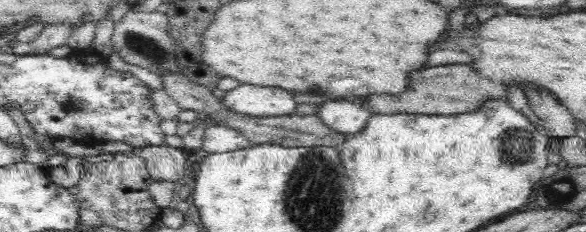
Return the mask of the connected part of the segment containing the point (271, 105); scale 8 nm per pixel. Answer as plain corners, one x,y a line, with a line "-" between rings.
239,85
225,94
221,104
235,114
254,118
289,115
295,112
295,101
291,93
277,87

